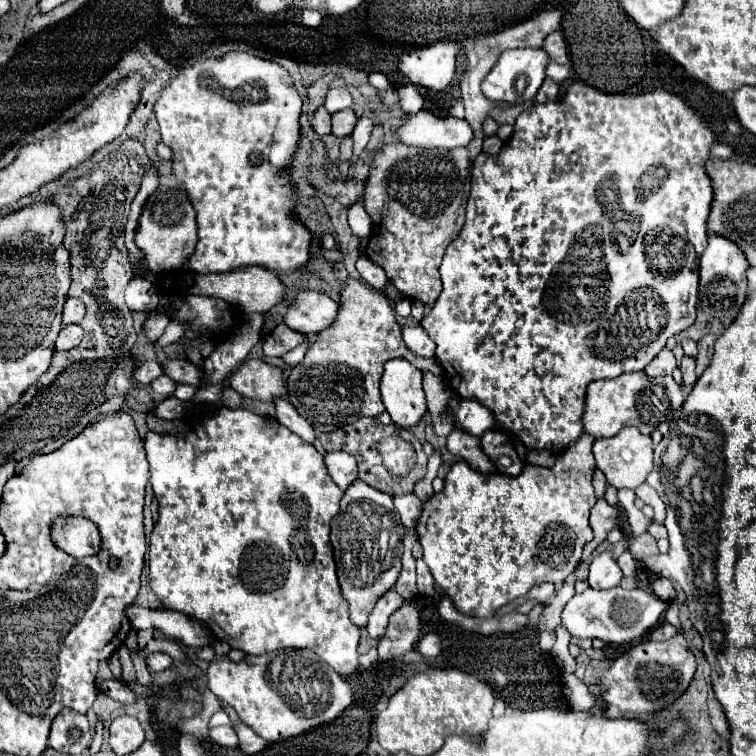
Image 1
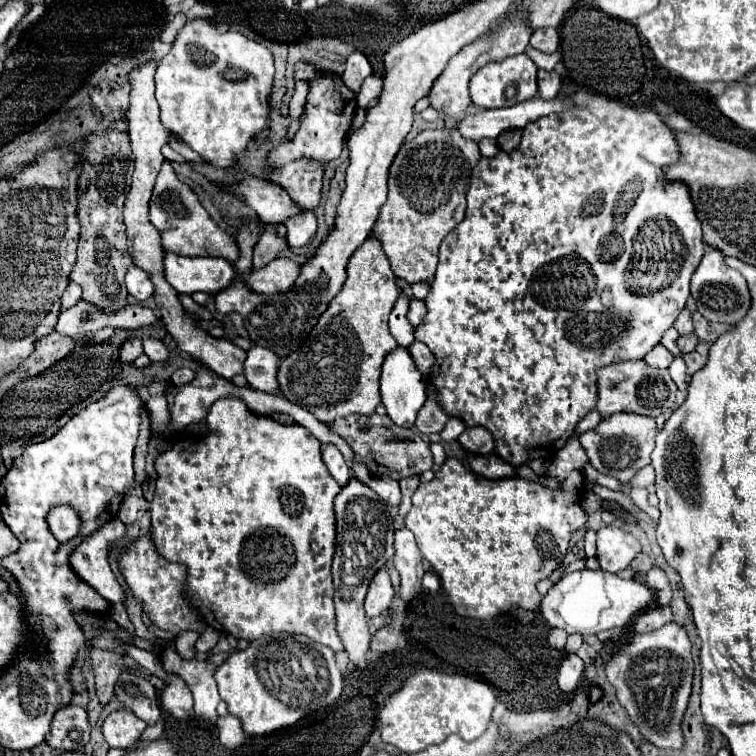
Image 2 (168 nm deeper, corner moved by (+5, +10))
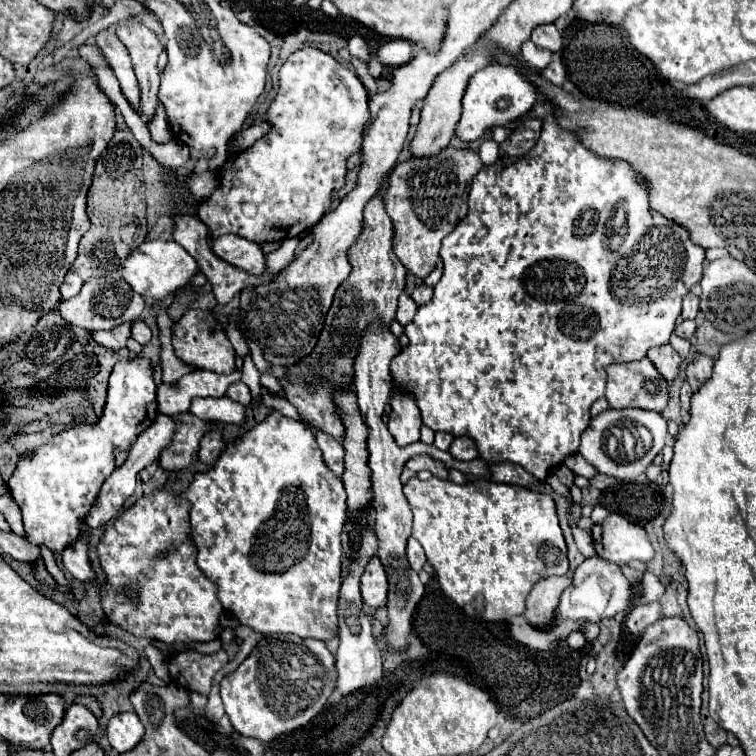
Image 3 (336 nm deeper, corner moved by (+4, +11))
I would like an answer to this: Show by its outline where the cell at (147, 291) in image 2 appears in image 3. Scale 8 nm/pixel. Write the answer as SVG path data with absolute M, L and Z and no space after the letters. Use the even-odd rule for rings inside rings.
M144 240L124 262L124 280L144 298L162 300L164 296L190 286L190 280L200 272L198 262L172 240Z

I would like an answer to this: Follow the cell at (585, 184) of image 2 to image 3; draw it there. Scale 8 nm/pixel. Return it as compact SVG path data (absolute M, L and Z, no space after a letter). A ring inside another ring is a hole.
M556 118L542 124L540 138L536 146L516 162L498 160L498 164L484 166L472 180L468 196L468 214L458 226L442 240L442 264L444 272L436 284L436 294L430 304L420 306L414 320L404 328L410 338L408 348L394 356L390 372L398 384L414 392L418 398L418 408L422 412L422 422L434 432L450 432L460 436L470 436L478 444L478 452L486 462L514 462L530 472L536 480L544 480L548 470L562 464L570 454L578 452L580 434L590 424L590 406L594 400L604 396L602 388L602 368L612 362L632 362L642 360L646 352L654 346L668 342L674 322L682 312L682 300L690 288L702 278L706 250L696 246L674 220L660 216L660 212L650 206L650 186L634 174L634 168L626 160L610 160L598 156L584 148L576 132L564 130Z

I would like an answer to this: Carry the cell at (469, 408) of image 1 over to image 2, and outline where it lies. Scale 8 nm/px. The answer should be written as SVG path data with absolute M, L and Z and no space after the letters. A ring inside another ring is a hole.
M451 419L451 421L445 423L445 427L443 427L443 431L439 435L441 435L443 441L455 441L463 431L465 431L465 425L461 425L461 421Z

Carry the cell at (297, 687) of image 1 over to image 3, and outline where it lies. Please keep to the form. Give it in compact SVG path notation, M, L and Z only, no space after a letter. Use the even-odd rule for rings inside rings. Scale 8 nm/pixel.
M268 634L236 672L222 678L220 696L238 734L270 742L310 722L332 696L336 680L334 654L324 642L294 634Z

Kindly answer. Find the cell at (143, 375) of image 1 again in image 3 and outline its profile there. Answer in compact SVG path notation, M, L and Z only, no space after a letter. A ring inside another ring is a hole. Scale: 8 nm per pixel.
M122 324L118 328L112 330L100 330L100 332L92 332L94 340L100 342L106 348L114 348L114 350L122 350L126 348L126 342L130 338L130 324Z

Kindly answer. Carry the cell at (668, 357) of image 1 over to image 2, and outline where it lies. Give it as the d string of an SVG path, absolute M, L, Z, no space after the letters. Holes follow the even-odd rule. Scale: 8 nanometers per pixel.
M661 343L655 345L647 355L645 355L645 363L651 367L669 367L673 361L673 353L669 349L665 349Z

